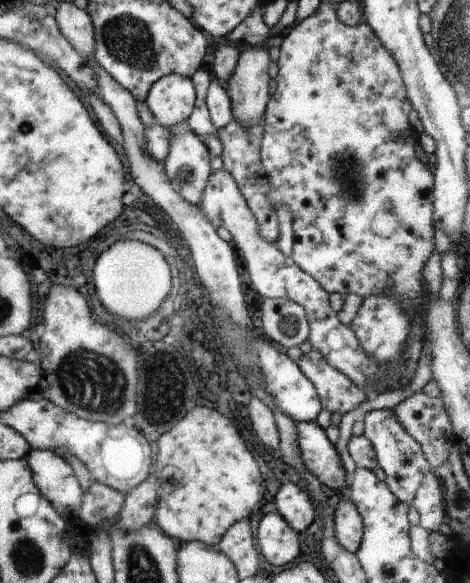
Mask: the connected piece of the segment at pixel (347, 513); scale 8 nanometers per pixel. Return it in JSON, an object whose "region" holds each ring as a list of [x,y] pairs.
{"region":[[[348,495],[341,496],[336,512],[332,512],[335,522],[336,540],[351,553],[359,550],[363,540],[363,517]]]}

